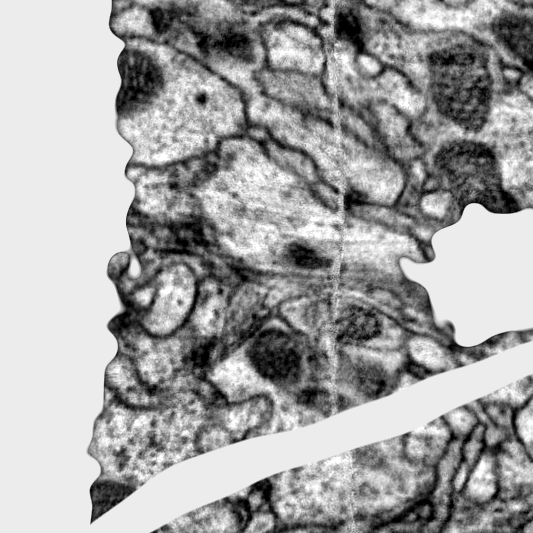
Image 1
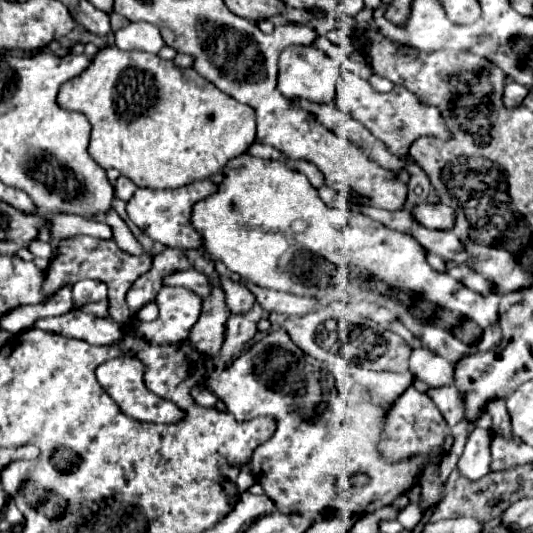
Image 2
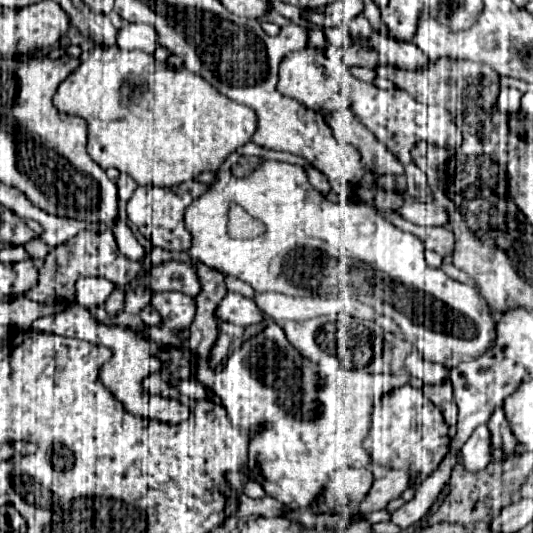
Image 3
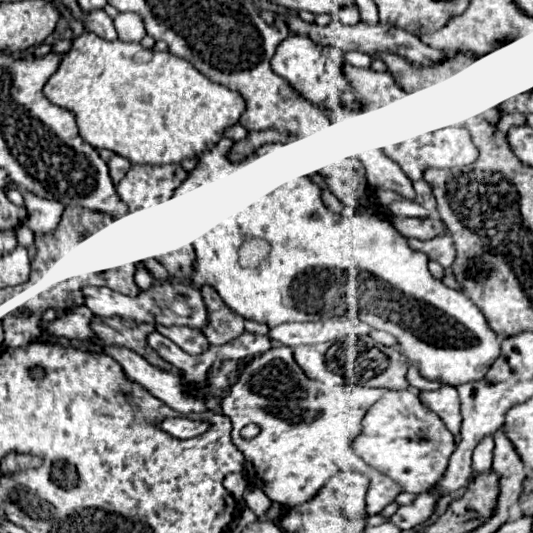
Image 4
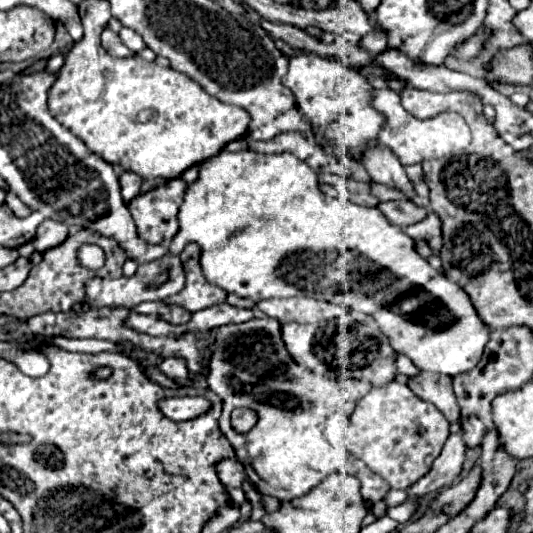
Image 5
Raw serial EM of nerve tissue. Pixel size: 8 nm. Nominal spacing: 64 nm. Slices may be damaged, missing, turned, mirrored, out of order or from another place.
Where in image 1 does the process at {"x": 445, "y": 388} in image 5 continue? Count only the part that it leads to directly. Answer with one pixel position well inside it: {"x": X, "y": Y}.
{"x": 461, "y": 420}

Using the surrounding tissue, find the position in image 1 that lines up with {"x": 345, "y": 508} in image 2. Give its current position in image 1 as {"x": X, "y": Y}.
{"x": 351, "y": 521}

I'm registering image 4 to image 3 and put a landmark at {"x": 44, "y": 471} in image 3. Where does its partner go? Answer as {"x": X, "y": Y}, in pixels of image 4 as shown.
{"x": 54, "y": 491}

